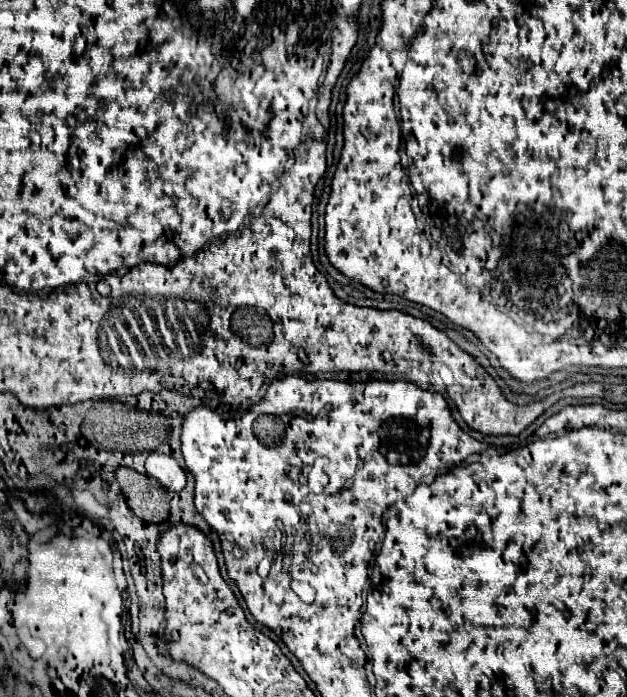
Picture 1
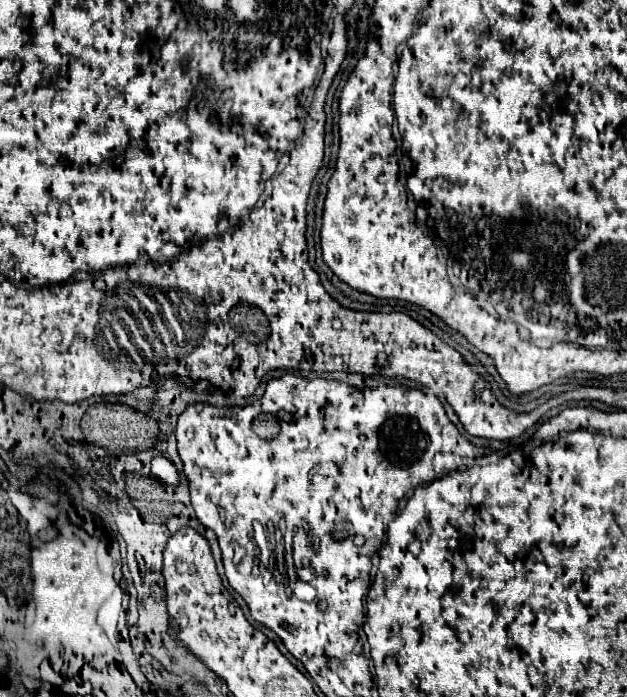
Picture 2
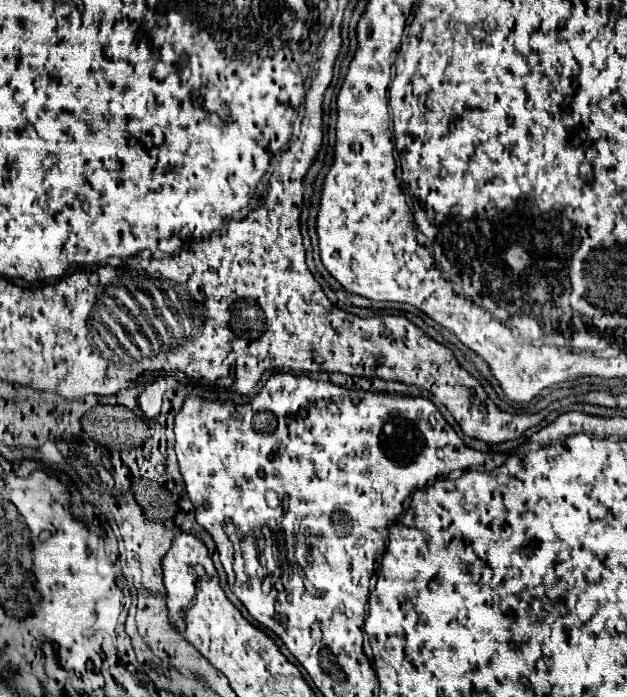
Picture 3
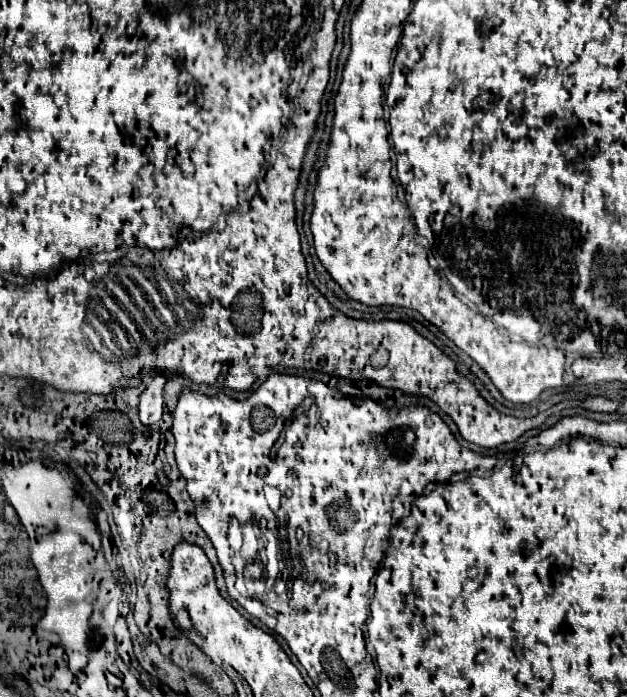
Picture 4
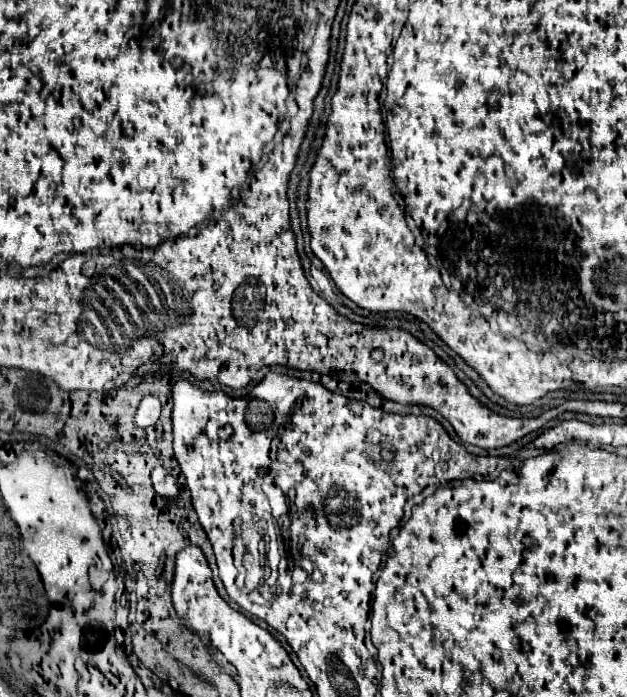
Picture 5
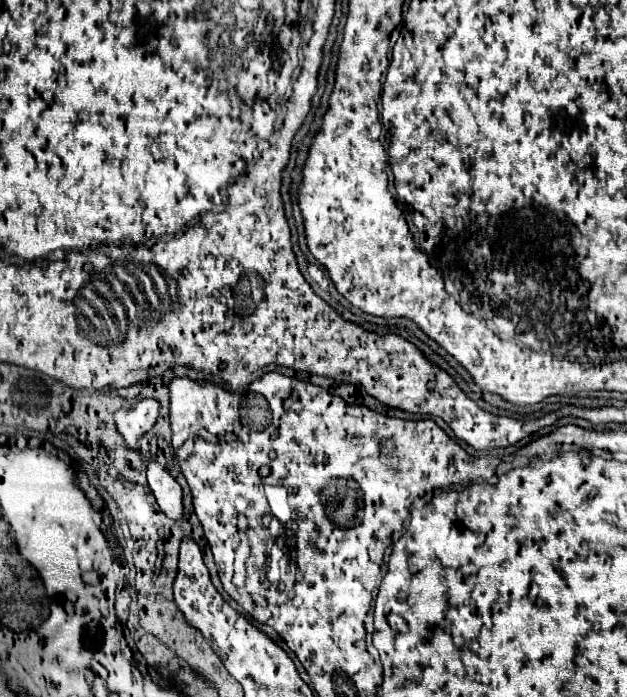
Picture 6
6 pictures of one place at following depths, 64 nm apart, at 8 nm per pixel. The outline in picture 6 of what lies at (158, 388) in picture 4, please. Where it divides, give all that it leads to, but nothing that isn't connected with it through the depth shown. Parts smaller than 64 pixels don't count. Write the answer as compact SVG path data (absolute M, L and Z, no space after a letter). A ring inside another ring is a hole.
M144 398L130 410L116 410L114 422L116 430L124 436L126 446L134 452L140 452L140 438L156 424L158 418L158 400Z

